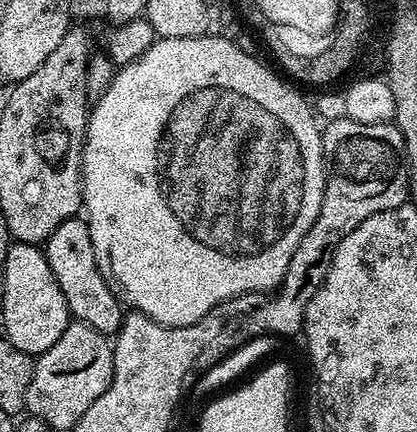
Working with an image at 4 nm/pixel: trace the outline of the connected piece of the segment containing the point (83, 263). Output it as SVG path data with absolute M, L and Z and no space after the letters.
M84 217L68 218L43 243L47 256L47 264L51 264L51 272L55 272L55 280L59 284L59 292L63 292L63 300L67 300L70 315L83 324L91 324L99 333L106 336L116 335L121 327L123 306L112 286L106 282L99 272L99 264L95 260L95 248L91 244L89 224Z

